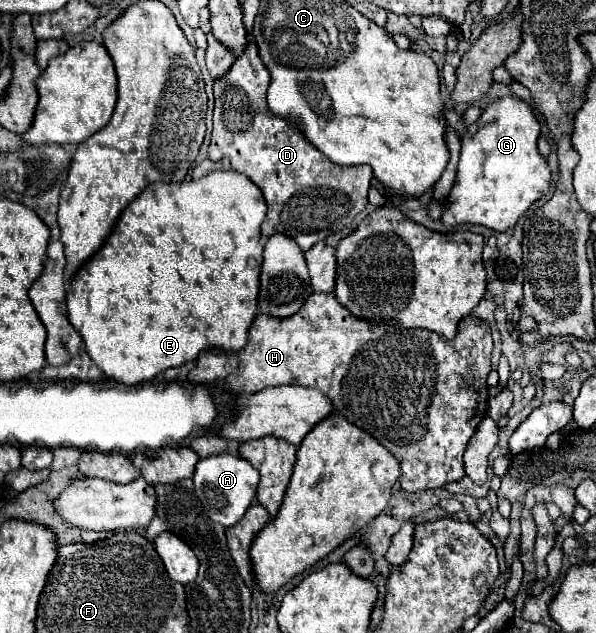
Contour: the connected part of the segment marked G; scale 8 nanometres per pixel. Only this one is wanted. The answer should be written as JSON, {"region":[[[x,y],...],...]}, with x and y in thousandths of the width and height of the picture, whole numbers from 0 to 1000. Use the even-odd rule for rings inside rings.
{"region":[[[842,153],[819,166],[775,223],[768,280],[748,314],[742,352],[752,359],[795,352],[836,368],[859,362],[872,340],[923,302],[926,270],[903,239],[903,216],[906,194],[883,160]],[[802,273],[809,283],[799,280]]]}

